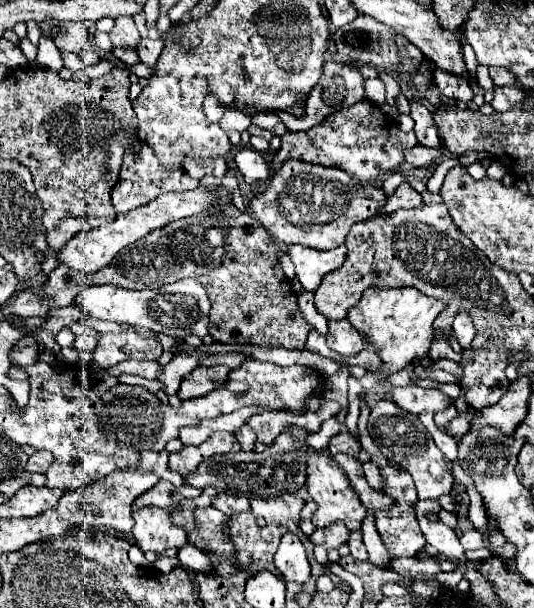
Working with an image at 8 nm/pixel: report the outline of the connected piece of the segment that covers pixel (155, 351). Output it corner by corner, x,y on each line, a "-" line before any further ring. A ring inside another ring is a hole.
131,327
121,333
99,333
97,347
93,351
93,361
107,369
109,365
117,365
125,359
135,361
155,361
163,353
163,347
155,339
145,339
135,333

